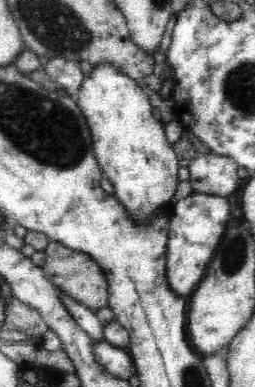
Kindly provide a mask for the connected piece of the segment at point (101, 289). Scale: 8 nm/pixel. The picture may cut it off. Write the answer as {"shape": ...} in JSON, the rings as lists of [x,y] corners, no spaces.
{"shape":[[[52,242],[45,249],[46,264],[43,267],[46,278],[65,295],[72,297],[87,309],[96,310],[109,305],[107,280],[104,271],[87,254],[64,247],[61,243]]]}

